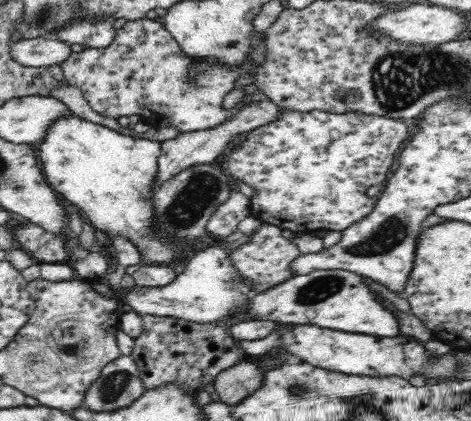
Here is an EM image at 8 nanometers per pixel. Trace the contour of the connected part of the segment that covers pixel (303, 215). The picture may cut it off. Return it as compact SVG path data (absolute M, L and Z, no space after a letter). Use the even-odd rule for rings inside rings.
M280 106L278 120L243 135L225 161L232 176L255 190L255 195L250 197L250 210L262 222L302 234L317 230L343 231L372 212L377 201L366 195L366 189L385 182L408 136L408 126L398 118L362 113L332 114L323 110L294 112Z

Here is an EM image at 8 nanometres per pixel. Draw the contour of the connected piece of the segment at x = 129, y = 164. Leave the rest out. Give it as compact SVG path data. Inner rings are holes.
M74 114L57 118L48 127L38 146L42 170L51 188L72 202L78 210L84 210L94 228L110 236L128 238L141 255L140 265L170 265L193 253L189 244L179 244L171 236L159 236L153 230L153 182L158 170L161 142L142 135L124 135L102 124L92 123Z

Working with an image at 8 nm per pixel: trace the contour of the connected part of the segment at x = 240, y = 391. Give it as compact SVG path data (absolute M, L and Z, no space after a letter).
M241 360L238 364L219 372L213 381L219 400L229 405L242 402L263 386L261 365Z

